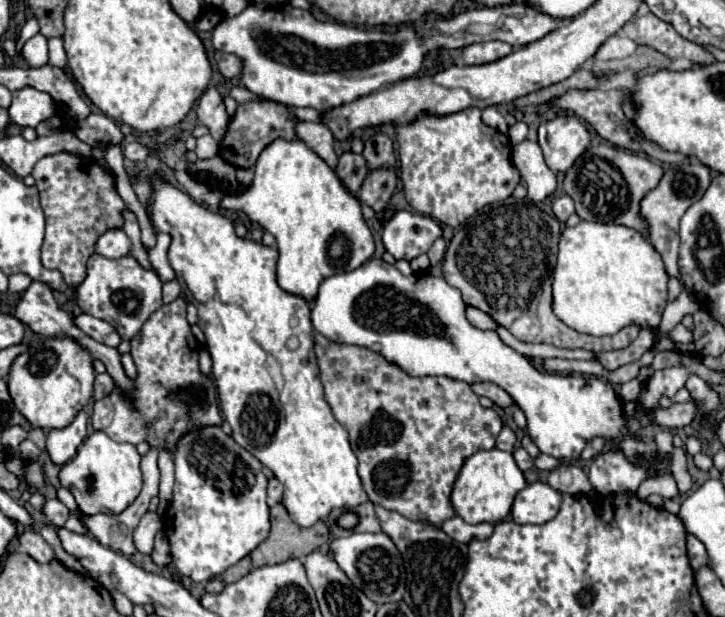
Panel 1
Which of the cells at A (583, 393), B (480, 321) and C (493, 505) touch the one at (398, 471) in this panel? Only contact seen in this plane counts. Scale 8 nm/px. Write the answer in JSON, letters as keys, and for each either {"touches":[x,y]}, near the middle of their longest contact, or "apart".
{"A":{"touches":[391,361]},"B":"apart","C":{"touches":[458,473]}}

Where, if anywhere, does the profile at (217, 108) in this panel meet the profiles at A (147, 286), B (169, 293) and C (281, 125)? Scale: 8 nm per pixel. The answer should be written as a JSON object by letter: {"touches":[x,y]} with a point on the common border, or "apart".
{"A":"apart","B":"apart","C":{"touches":[226,129]}}

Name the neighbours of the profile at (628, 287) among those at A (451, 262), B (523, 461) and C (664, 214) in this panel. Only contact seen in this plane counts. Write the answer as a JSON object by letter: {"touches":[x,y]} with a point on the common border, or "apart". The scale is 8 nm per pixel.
{"A":{"touches":[561,319]},"B":"apart","C":{"touches":[658,254]}}

